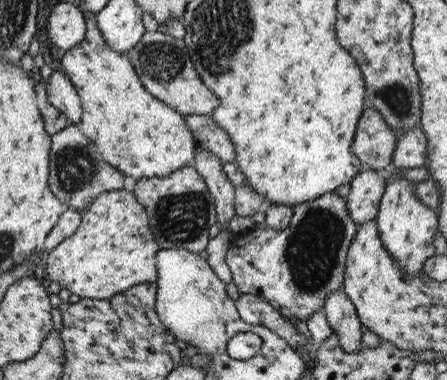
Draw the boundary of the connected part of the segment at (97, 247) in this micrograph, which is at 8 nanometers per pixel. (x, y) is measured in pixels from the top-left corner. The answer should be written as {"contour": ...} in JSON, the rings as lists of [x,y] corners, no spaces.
{"contour":[[[121,188],[98,194],[91,204],[80,212],[80,222],[79,228],[69,238],[65,238],[48,252],[45,260],[47,282],[59,284],[80,299],[95,300],[111,298],[141,282],[155,282],[155,256],[160,249],[150,232],[147,214],[143,206],[135,200],[133,192]]]}

